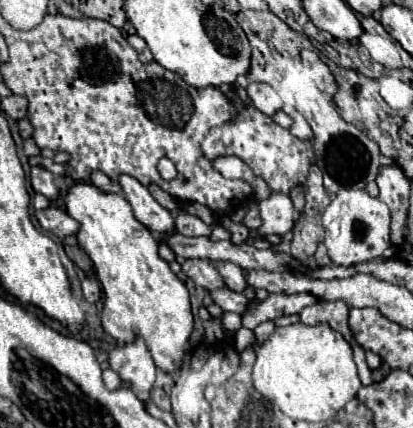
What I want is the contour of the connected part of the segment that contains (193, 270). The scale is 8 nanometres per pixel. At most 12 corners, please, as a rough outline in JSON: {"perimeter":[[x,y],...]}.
{"perimeter":[[188,259],[182,271],[206,291],[224,279],[210,261]]}

